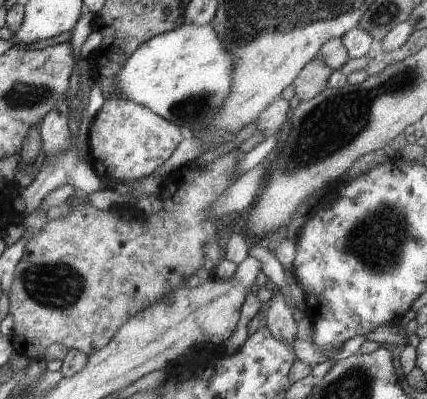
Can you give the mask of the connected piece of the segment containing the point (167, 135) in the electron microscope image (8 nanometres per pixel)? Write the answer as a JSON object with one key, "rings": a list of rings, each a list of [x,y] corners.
{"rings":[[[105,99],[99,113],[88,128],[88,154],[96,173],[110,180],[133,180],[149,176],[167,160],[184,139],[182,130],[172,122],[161,118],[146,106],[125,99]]]}

